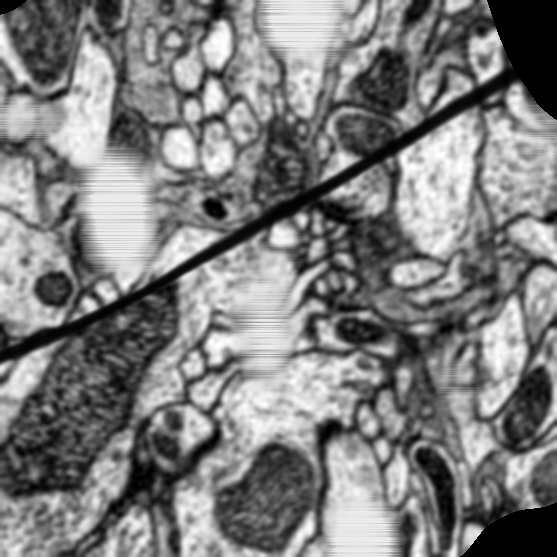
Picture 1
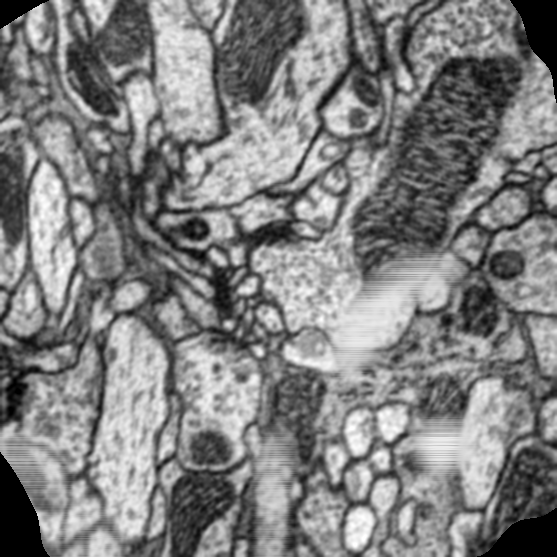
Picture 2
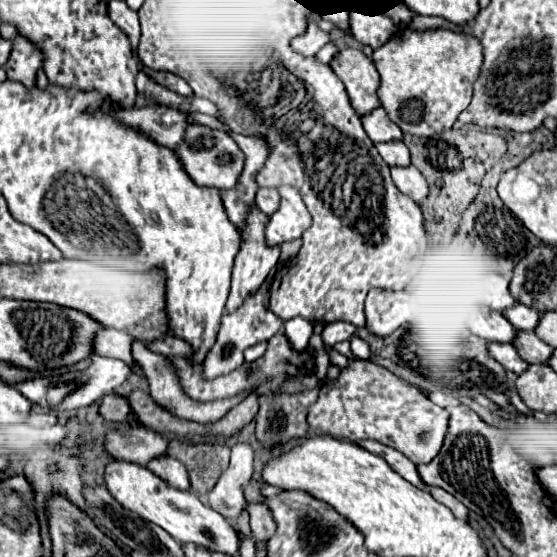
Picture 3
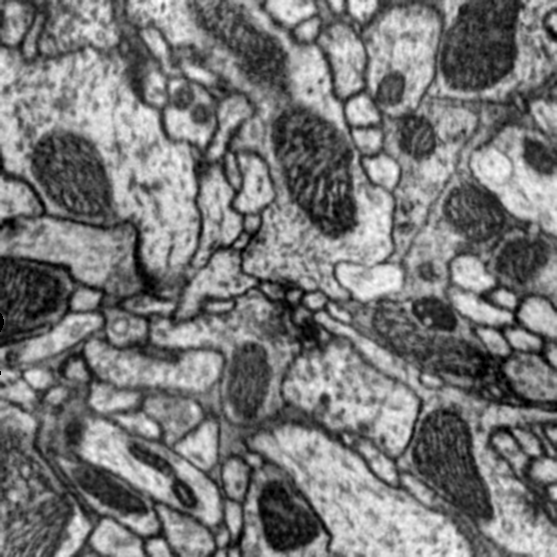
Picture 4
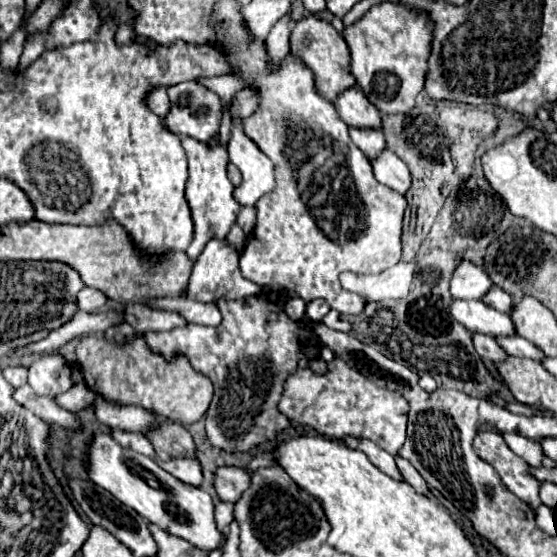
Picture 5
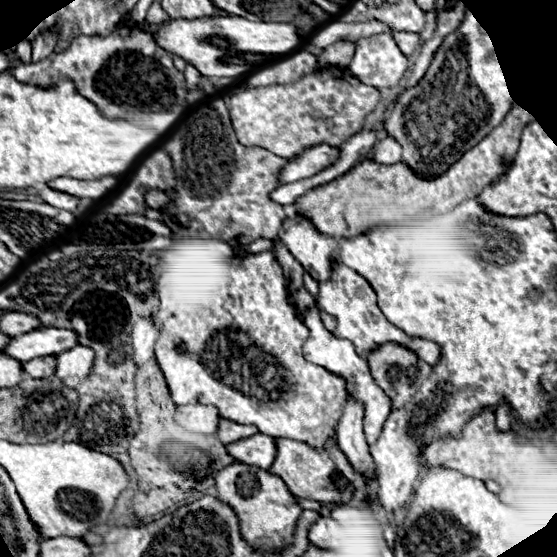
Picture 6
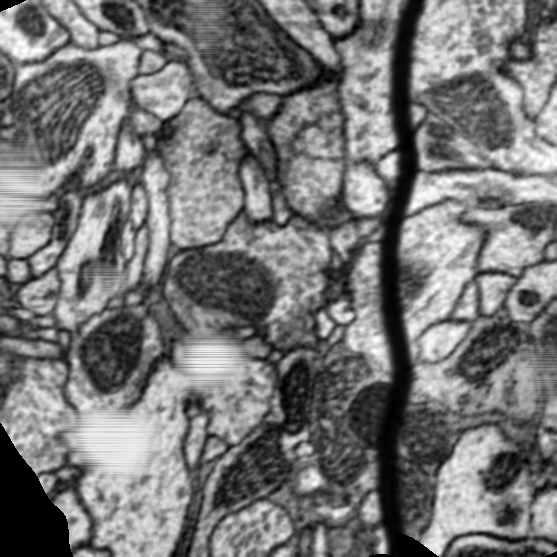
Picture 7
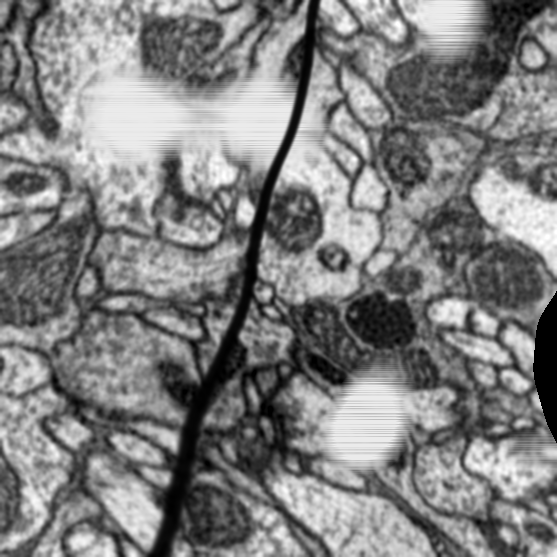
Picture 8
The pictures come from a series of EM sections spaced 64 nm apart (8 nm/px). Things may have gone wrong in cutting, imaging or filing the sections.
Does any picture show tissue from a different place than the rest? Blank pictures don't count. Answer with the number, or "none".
none

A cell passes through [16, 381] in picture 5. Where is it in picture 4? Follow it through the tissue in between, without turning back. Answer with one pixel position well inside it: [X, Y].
[7, 375]

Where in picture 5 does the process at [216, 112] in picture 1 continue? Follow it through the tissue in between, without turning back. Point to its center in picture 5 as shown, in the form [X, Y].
[516, 346]

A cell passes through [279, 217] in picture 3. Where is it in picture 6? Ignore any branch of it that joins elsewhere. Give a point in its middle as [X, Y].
[338, 355]

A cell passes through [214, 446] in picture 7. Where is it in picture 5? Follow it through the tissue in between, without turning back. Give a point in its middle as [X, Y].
[409, 473]

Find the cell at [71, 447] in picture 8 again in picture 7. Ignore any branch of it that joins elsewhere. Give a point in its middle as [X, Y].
[128, 154]

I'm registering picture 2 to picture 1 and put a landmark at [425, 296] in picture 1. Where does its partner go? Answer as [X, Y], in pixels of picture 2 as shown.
[130, 275]

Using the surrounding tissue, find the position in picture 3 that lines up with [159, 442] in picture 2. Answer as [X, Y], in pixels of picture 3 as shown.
[392, 470]

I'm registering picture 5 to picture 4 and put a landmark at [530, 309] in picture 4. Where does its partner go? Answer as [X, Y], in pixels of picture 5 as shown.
[515, 306]

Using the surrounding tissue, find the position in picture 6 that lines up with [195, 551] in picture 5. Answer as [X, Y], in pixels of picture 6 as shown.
[192, 18]

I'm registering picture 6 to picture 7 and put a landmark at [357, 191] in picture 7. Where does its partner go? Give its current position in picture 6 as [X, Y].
[325, 257]

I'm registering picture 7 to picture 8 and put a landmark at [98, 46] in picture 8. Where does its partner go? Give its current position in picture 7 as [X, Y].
[443, 24]

